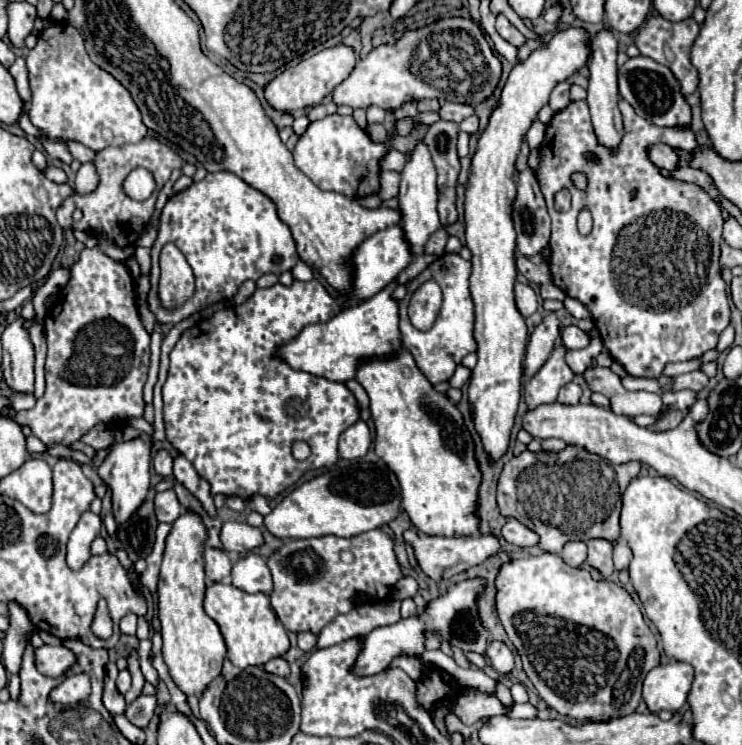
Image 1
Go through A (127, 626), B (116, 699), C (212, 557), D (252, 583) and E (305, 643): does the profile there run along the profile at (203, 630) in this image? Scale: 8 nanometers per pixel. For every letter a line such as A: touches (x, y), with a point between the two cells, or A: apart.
A: apart
B: apart
C: touches (204, 564)
D: apart
E: apart

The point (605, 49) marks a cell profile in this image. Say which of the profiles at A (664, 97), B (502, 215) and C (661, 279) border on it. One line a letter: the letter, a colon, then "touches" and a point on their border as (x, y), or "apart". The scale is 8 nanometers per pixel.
A: touches (617, 84)
B: touches (590, 50)
C: touches (595, 134)

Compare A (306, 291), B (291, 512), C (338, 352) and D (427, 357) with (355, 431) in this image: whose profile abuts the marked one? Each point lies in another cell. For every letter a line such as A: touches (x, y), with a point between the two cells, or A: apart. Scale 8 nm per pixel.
A: touches (341, 434)
B: touches (351, 459)
C: apart
D: apart

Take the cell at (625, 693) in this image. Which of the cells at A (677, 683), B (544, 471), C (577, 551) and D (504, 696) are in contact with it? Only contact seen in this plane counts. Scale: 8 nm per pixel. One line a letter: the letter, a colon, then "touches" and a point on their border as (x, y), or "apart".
A: touches (644, 679)
B: touches (552, 552)
C: touches (567, 563)
D: apart

